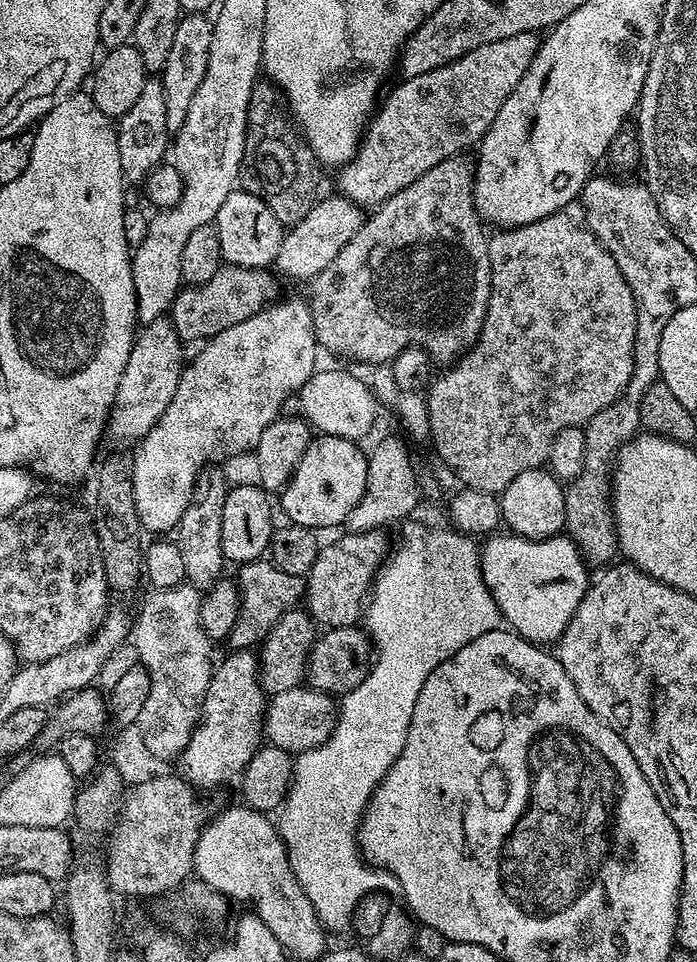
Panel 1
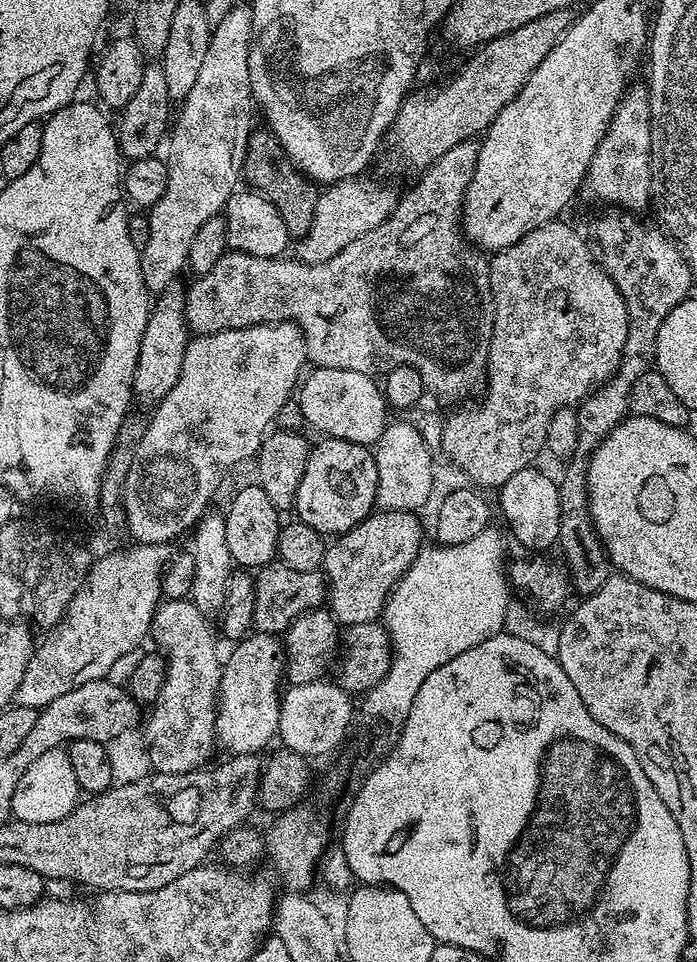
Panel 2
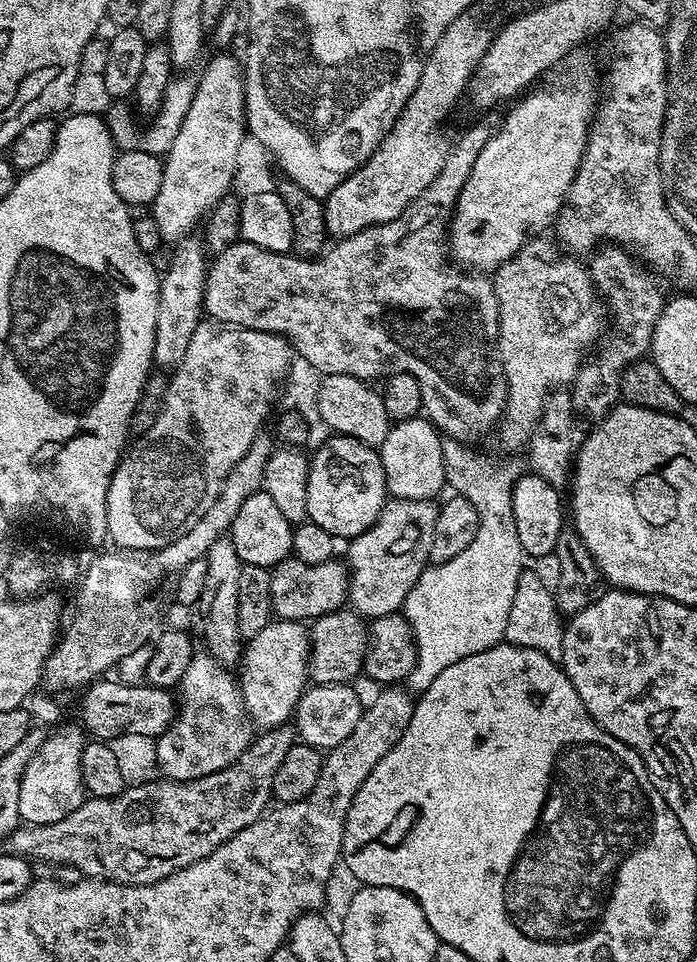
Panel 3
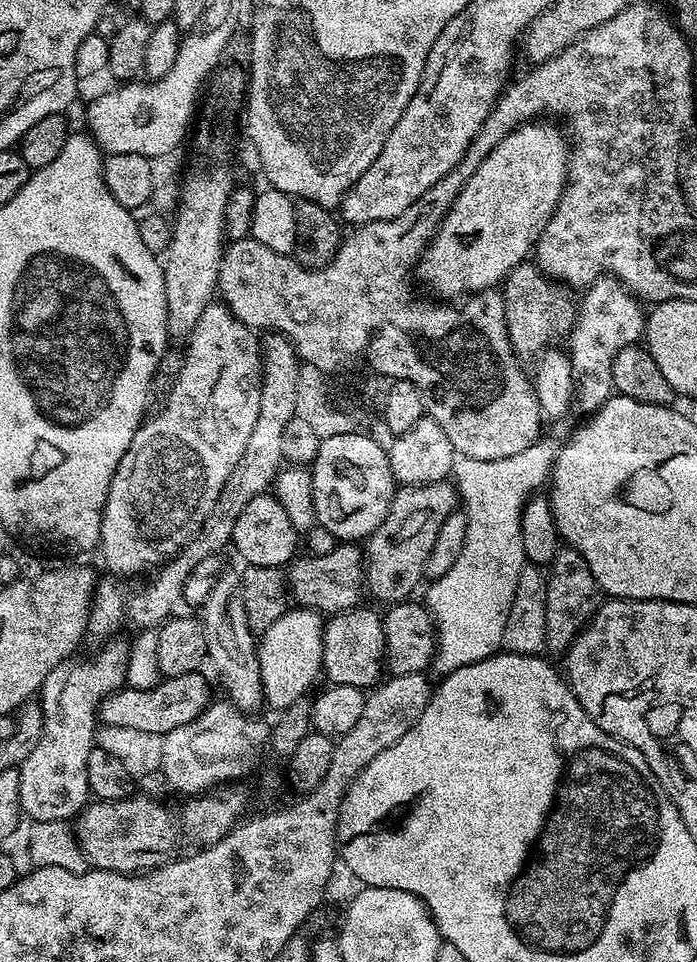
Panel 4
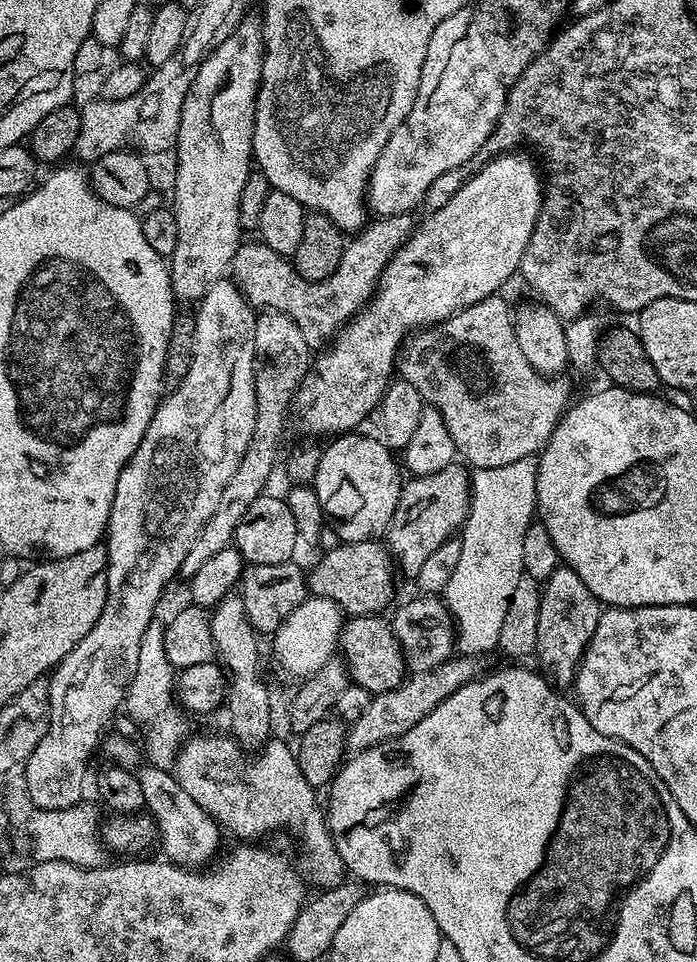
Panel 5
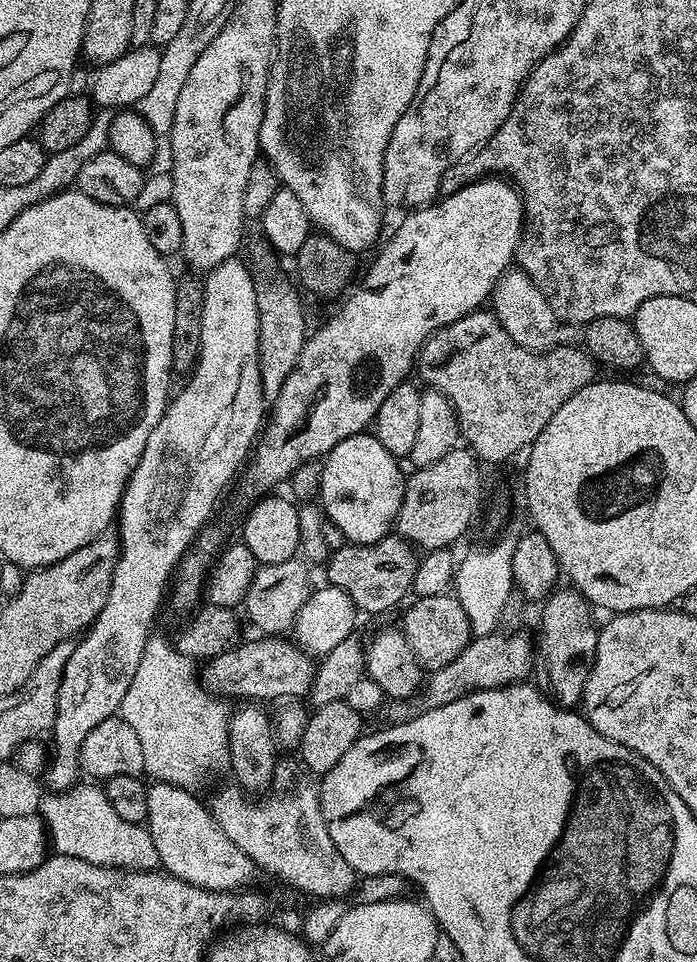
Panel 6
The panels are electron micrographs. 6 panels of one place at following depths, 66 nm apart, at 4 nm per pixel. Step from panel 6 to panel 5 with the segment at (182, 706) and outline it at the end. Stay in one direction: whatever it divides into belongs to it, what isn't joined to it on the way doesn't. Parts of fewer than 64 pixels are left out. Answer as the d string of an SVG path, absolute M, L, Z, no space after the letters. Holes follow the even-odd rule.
M153 622L146 634L142 634L142 647L138 654L138 670L134 670L134 678L128 687L128 697L123 707L128 708L128 716L140 727L144 740L148 743L146 756L154 767L171 769L180 752L180 745L189 735L190 729L184 719L185 713L174 703L174 669L166 658L164 645L164 624Z

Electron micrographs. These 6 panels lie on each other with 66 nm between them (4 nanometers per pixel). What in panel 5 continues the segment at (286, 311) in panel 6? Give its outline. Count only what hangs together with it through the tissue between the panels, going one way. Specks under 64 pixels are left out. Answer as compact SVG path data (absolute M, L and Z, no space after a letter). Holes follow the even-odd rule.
M264 310L257 315L254 326L254 434L250 434L250 446L246 446L246 454L242 454L242 462L238 462L238 470L234 470L234 478L226 482L226 490L222 490L222 499L214 514L210 514L210 522L202 526L194 546L190 546L190 554L186 554L186 562L182 562L180 576L190 578L218 550L229 547L235 541L238 522L246 510L250 510L250 502L254 498L265 495L268 479L276 468L276 459L281 459L280 439L284 436L284 423L294 408L296 392L300 383L310 370L310 346L298 330L298 326L286 314Z

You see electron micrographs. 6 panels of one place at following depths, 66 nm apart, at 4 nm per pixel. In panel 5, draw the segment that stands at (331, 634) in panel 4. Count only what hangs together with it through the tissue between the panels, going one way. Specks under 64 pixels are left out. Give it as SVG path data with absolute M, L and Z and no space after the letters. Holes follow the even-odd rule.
M383 615L378 616L353 616L345 619L344 629L340 631L339 655L348 666L348 675L351 683L362 686L367 692L377 693L394 690L406 679L406 665L404 655L400 649L398 638L394 634L391 623Z

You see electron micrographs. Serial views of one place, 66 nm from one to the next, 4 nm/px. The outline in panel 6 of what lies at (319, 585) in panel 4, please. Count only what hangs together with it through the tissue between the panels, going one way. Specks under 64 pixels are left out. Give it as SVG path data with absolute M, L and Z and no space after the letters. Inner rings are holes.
M389 534L373 544L349 542L335 549L326 561L327 583L346 590L361 613L388 612L391 608L399 609L409 599L419 565L417 549L400 535Z

